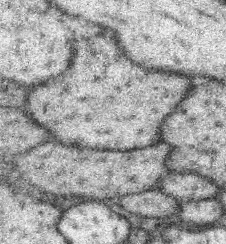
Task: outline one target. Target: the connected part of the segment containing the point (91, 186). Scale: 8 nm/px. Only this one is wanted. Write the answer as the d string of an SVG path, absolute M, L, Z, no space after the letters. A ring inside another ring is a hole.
M46 143L18 157L16 163L28 181L32 181L32 185L40 187L44 193L84 199L112 199L158 189L158 179L162 179L166 173L164 161L170 151L172 147L168 143L158 143L136 151L94 151L60 143Z

